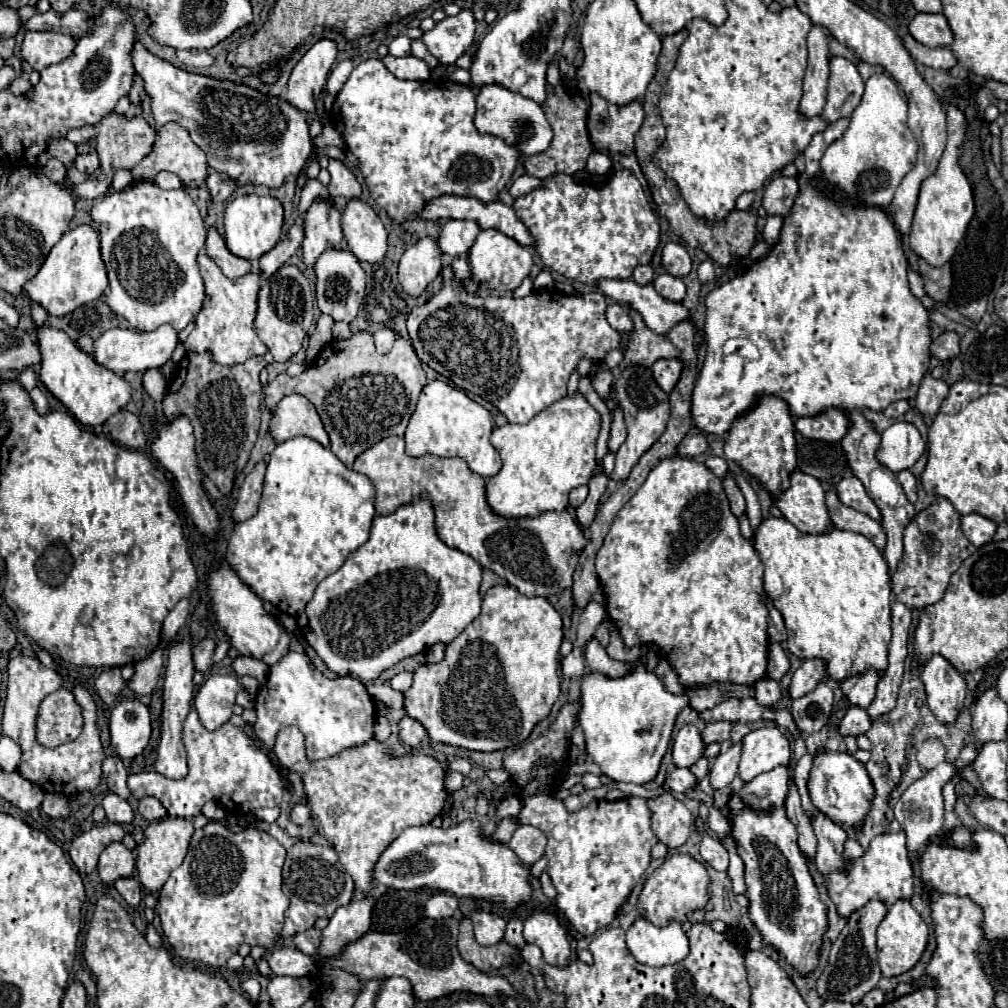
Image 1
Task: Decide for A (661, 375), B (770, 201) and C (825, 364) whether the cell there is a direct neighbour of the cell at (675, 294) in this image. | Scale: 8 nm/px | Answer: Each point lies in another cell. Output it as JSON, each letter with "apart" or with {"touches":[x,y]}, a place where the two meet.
{"A":"apart","B":"apart","C":"apart"}

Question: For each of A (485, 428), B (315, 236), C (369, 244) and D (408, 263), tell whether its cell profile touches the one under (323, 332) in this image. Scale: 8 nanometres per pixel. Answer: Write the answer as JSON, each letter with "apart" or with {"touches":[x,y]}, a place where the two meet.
{"A":"apart","B":"apart","C":"apart","D":"apart"}

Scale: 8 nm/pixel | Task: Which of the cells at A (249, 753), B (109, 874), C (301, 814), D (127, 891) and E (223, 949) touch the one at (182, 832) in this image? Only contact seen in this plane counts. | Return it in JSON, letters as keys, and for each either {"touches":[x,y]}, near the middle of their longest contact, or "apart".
{"A":{"touches":[179,817]},"B":{"touches":[135,859]},"C":"apart","D":{"touches":[139,883]},"E":{"touches":[181,863]}}

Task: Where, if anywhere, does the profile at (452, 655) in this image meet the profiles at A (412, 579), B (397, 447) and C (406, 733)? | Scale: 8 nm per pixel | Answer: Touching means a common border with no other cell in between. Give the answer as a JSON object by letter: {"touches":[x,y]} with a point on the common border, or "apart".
{"A":{"touches":[468,624]},"B":{"touches":[524,594]},"C":{"touches":[420,723]}}

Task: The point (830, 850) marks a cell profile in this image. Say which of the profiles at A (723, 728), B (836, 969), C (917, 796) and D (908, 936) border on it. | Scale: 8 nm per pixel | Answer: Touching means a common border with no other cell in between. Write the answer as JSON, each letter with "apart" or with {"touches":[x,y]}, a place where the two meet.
{"A":"apart","B":{"touches":[866,904]},"C":{"touches":[906,845]},"D":{"touches":[898,900]}}

